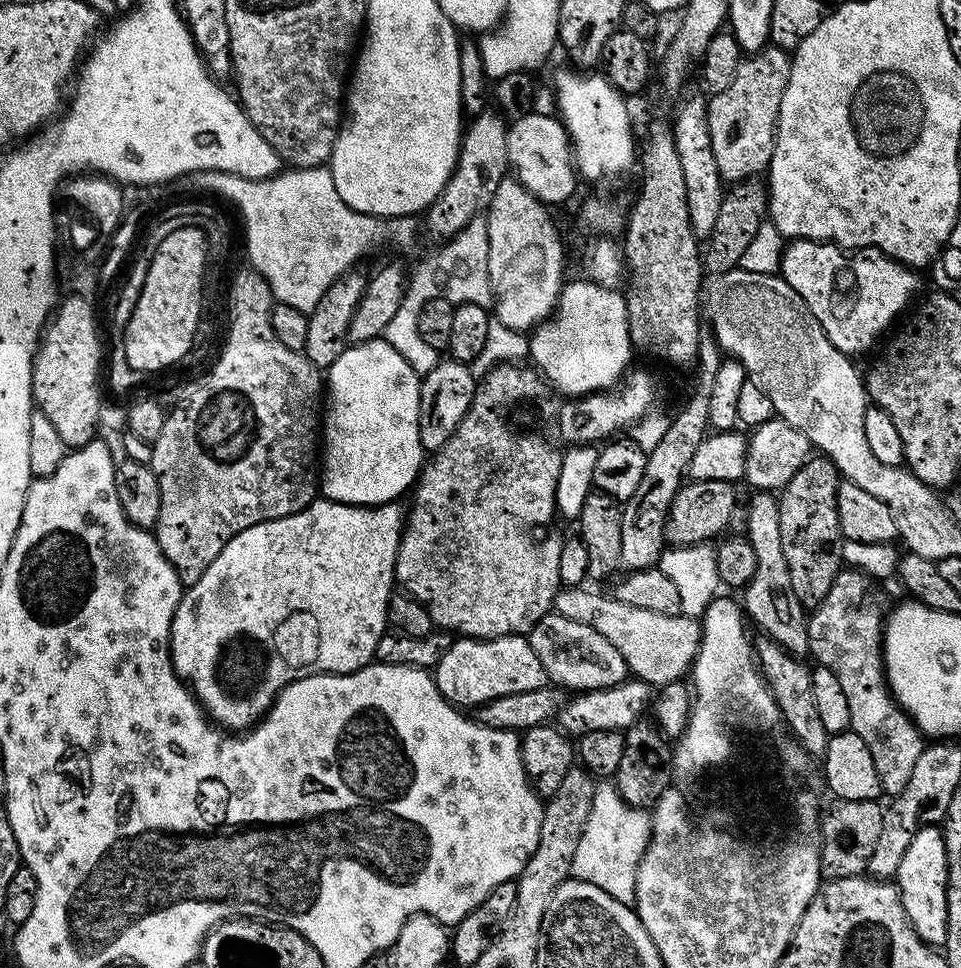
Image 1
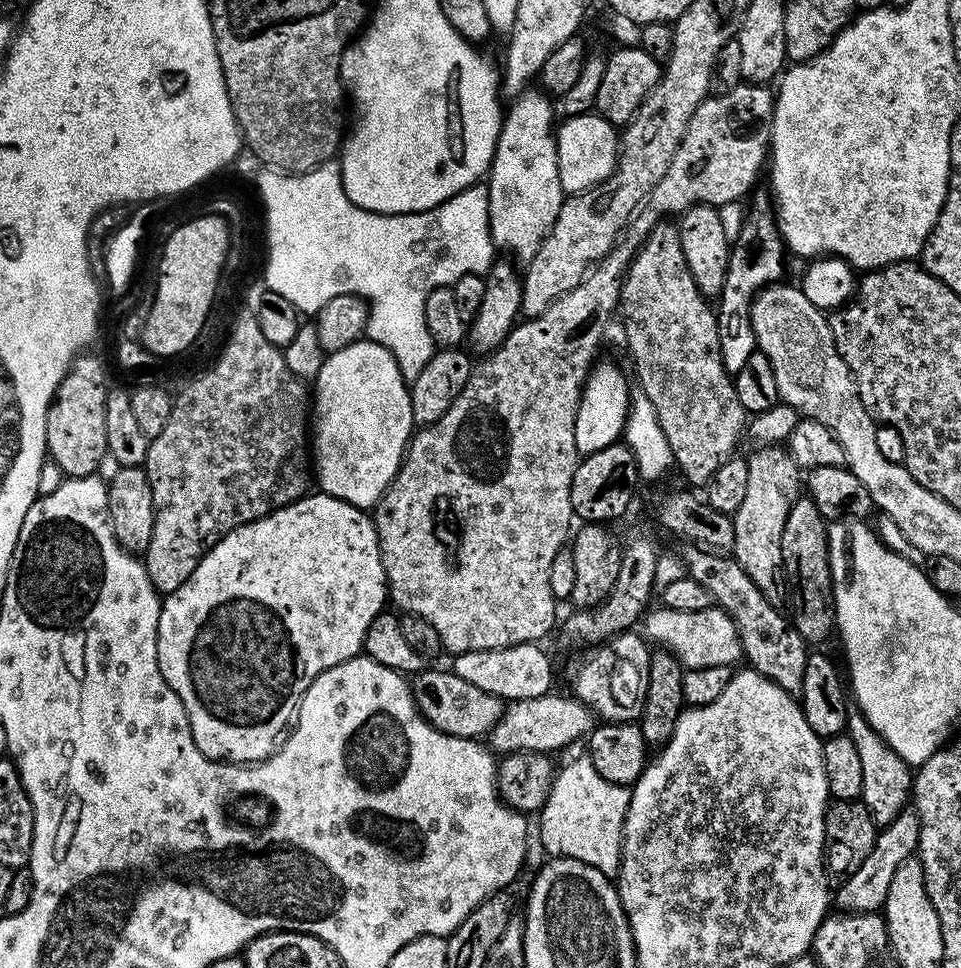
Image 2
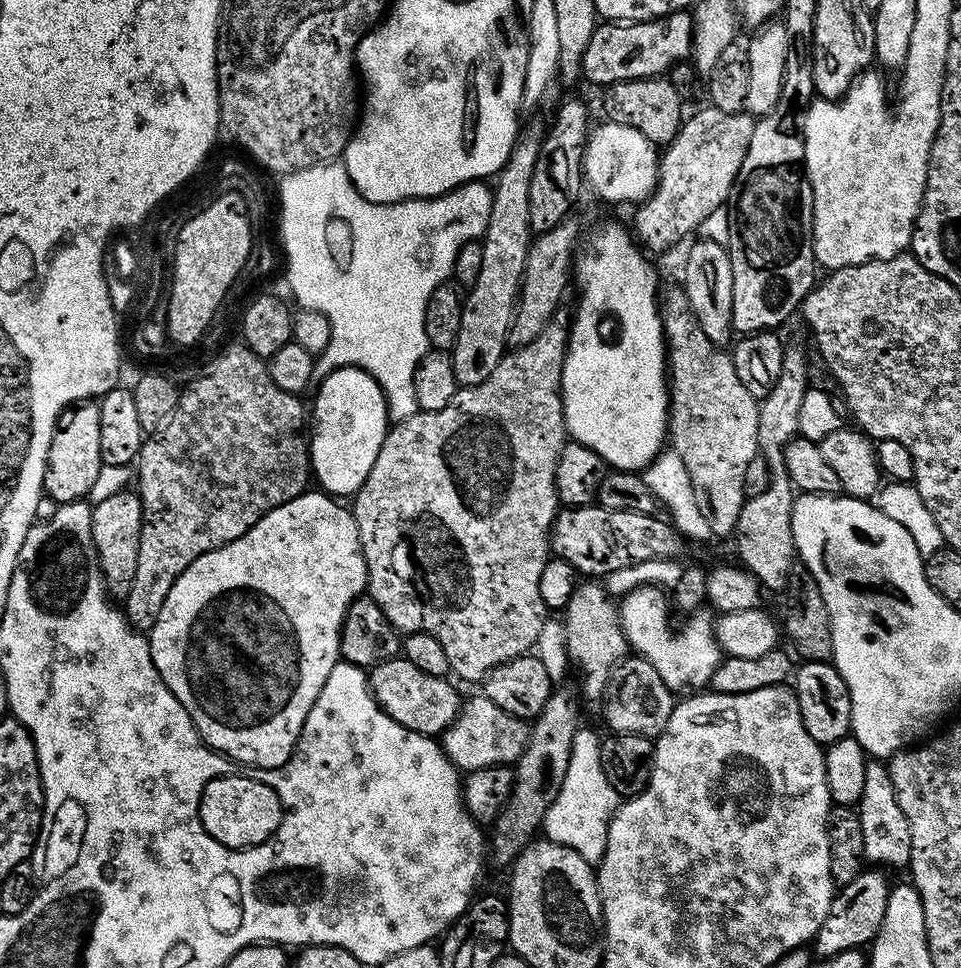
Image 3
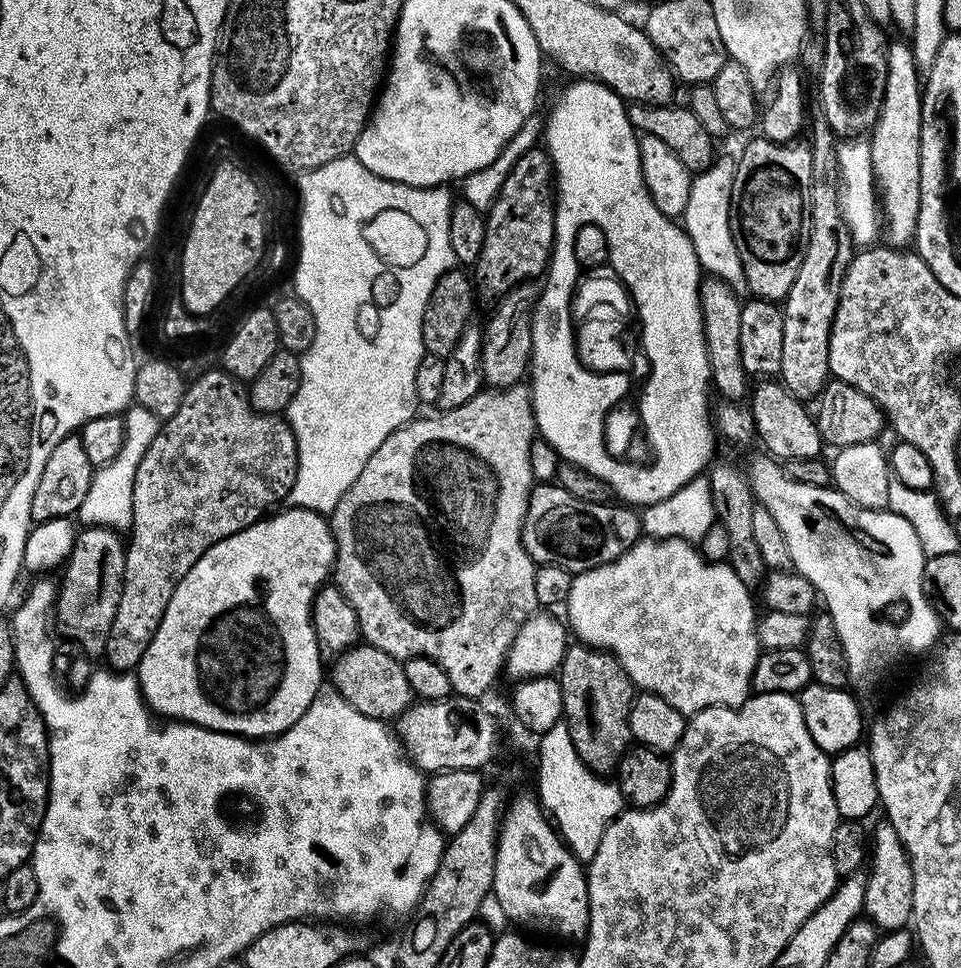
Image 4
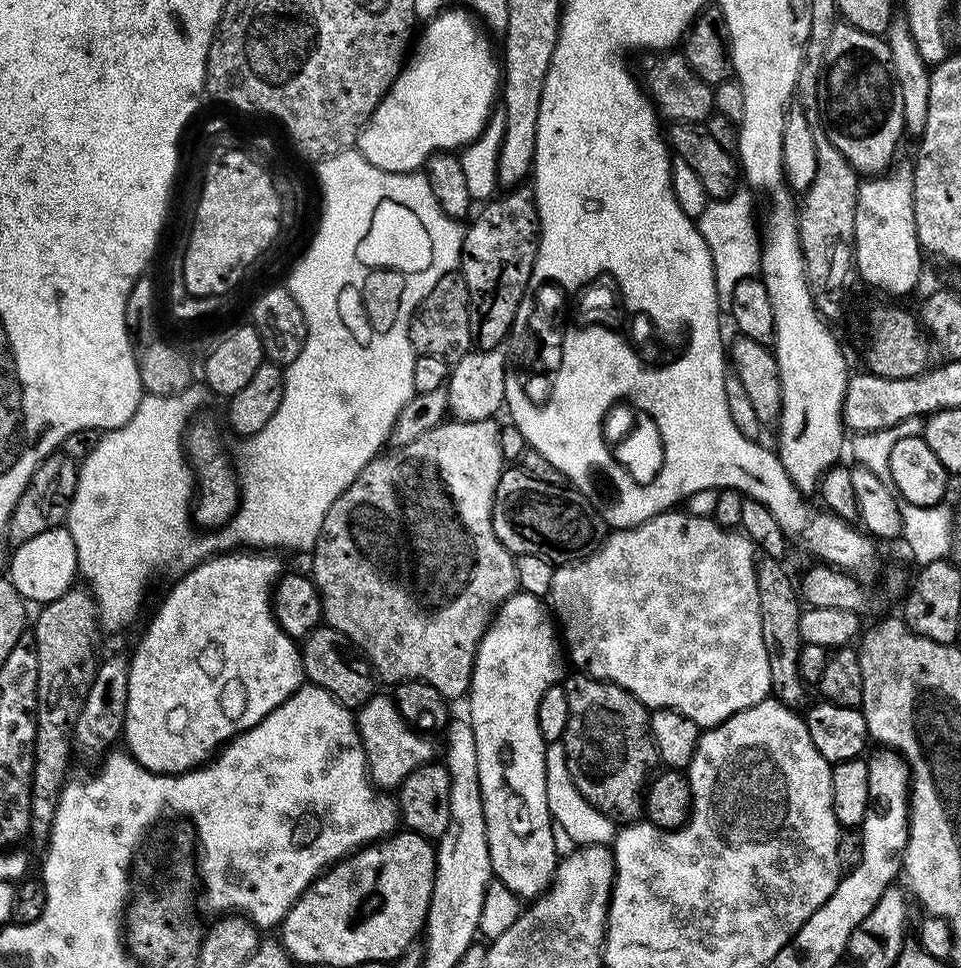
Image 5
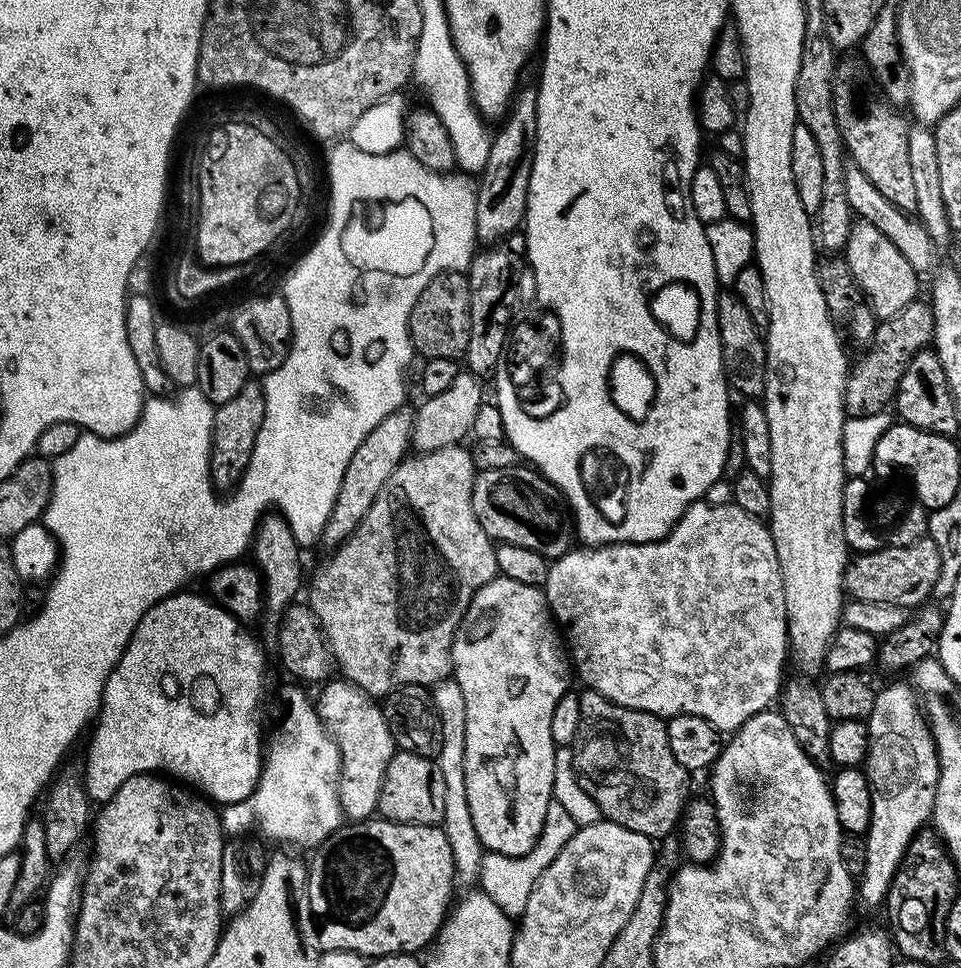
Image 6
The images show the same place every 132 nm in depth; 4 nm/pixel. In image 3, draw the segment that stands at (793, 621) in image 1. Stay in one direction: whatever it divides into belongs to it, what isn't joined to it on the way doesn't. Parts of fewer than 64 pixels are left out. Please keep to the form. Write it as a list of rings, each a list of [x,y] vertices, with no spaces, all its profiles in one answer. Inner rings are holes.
[[[785,347],[784,361],[782,362],[782,374],[778,374],[778,382],[774,382],[774,390],[766,394],[759,401],[760,413],[758,414],[758,446],[759,453],[771,461],[772,480],[763,490],[762,494],[754,494],[747,497],[742,506],[742,514],[738,514],[734,541],[736,540],[736,552],[740,555],[739,563],[747,568],[752,577],[760,583],[763,589],[772,592],[783,593],[788,587],[790,570],[797,563],[798,557],[794,546],[794,534],[792,533],[792,501],[794,489],[792,481],[788,479],[788,471],[784,465],[784,448],[797,439],[799,433],[799,411],[802,405],[803,395],[810,387],[808,381],[808,356],[800,348]]]

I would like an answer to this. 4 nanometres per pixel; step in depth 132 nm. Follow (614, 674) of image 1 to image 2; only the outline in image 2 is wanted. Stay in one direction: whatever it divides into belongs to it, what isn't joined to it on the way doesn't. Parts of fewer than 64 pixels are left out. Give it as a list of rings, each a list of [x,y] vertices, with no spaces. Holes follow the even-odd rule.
[[[629,630],[605,640],[593,652],[596,653],[581,666],[576,676],[575,695],[601,721],[614,724],[639,721],[642,706],[646,706],[646,686],[650,678],[652,652],[649,641],[639,631]]]

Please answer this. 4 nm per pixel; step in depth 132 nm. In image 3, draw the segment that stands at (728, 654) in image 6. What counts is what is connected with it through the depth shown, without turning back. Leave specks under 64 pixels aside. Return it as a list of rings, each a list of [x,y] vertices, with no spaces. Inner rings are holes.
[[[643,586],[634,589],[619,601],[620,625],[628,639],[628,647],[633,653],[650,662],[662,682],[673,693],[684,694],[689,690],[704,690],[711,685],[712,674],[722,659],[722,649],[716,640],[716,626],[711,611],[697,610],[677,632],[672,632],[668,621],[670,600],[665,589],[660,586]]]

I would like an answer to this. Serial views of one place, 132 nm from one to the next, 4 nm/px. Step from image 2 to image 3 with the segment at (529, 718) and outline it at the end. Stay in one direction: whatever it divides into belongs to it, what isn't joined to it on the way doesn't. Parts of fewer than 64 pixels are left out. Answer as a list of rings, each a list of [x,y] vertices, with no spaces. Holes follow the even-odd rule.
[[[476,694],[461,703],[460,713],[439,737],[438,743],[448,755],[450,763],[461,773],[467,774],[495,764],[515,765],[522,750],[526,750],[529,731],[529,721],[519,720],[514,714],[506,714],[502,706],[494,706],[490,698]]]

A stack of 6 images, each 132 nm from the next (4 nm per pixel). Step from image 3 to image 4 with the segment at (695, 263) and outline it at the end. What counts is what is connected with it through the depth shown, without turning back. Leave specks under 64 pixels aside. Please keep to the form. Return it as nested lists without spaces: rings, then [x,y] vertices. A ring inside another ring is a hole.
[[[705,277],[700,284],[700,309],[703,314],[703,332],[707,344],[707,356],[711,366],[711,385],[718,390],[720,398],[728,402],[741,401],[748,392],[748,375],[742,366],[741,342],[739,341],[739,323],[741,322],[741,304],[739,295],[720,277]]]

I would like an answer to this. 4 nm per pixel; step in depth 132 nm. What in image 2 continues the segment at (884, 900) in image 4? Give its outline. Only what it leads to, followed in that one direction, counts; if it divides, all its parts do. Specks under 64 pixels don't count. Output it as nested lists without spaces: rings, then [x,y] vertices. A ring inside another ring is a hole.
[[[859,710],[849,711],[846,735],[852,739],[854,746],[858,746],[858,762],[862,765],[862,794],[859,800],[866,810],[870,810],[877,826],[894,822],[894,818],[898,818],[898,814],[909,807],[913,769],[878,735],[874,726],[866,722]]]

